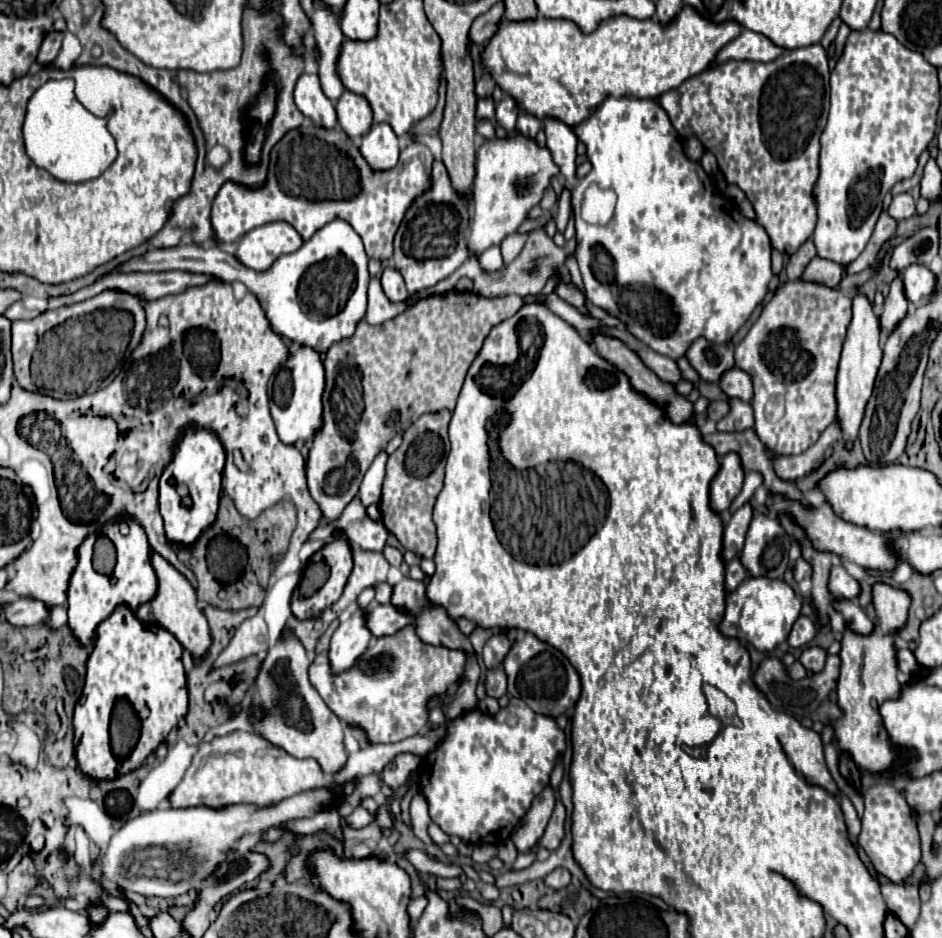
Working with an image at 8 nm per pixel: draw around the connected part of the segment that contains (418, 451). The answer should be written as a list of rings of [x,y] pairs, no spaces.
[[[447,409],[421,415],[403,435],[401,447],[389,455],[387,473],[381,495],[381,519],[389,533],[397,537],[403,549],[417,553],[419,557],[433,557],[437,547],[435,523],[431,519],[435,499],[443,489],[445,457],[447,457],[447,427],[451,413]]]

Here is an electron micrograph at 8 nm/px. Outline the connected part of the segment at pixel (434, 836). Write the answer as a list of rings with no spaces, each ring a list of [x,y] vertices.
[[[433,822],[430,823],[427,831],[433,842],[439,847],[450,841],[450,837]]]

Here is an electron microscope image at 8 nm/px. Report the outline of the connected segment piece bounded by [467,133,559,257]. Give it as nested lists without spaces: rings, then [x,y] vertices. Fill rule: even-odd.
[[[511,133],[507,139],[493,139],[477,151],[477,175],[473,181],[473,219],[467,235],[467,247],[475,257],[481,257],[491,245],[499,245],[507,235],[527,219],[531,207],[539,205],[549,179],[559,175],[549,149],[539,149],[533,139]]]

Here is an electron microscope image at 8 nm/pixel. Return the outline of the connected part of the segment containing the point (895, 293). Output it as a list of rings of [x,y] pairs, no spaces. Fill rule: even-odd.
[[[897,277],[891,283],[891,291],[889,291],[889,295],[885,297],[885,303],[883,303],[883,313],[879,315],[879,327],[881,327],[883,333],[891,333],[901,323],[901,319],[907,315],[907,305],[909,303],[905,299],[901,279]]]

